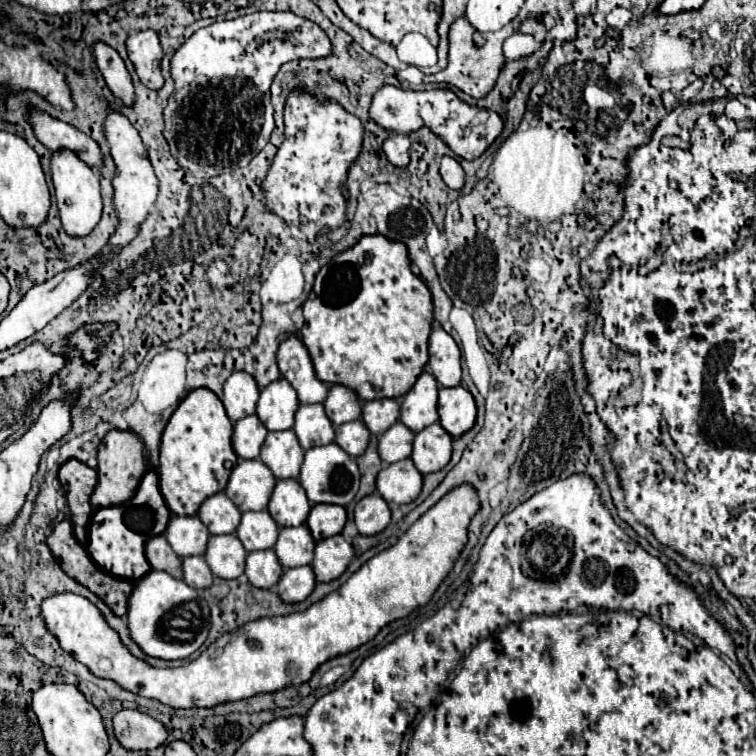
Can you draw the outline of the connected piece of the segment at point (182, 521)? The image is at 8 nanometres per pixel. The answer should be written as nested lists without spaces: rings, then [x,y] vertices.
[[[173,515],[165,531],[165,537],[179,557],[191,557],[191,555],[203,555],[207,551],[207,541],[211,533],[197,515],[191,517]]]

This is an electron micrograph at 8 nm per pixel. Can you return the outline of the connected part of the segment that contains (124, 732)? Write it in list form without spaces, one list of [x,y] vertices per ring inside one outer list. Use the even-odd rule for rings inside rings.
[[[123,709],[113,717],[115,735],[125,749],[149,751],[167,741],[167,729],[161,721],[137,709]]]

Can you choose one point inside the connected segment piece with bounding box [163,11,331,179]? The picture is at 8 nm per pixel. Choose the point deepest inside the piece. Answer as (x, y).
(226, 118)

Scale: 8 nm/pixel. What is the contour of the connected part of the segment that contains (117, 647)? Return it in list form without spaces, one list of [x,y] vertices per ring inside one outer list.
[[[463,483],[455,487],[455,491],[449,491],[443,495],[435,507],[431,507],[425,515],[421,515],[409,529],[399,537],[399,541],[377,553],[373,559],[369,559],[359,571],[355,571],[337,591],[329,593],[323,597],[319,603],[313,603],[309,609],[301,613],[289,613],[281,617],[271,617],[271,619],[257,619],[251,623],[245,623],[243,627],[221,635],[213,645],[209,645],[199,659],[191,661],[189,665],[183,667],[173,667],[173,669],[157,669],[143,659],[137,659],[131,655],[131,651],[121,643],[119,633],[109,627],[101,611],[85,597],[75,595],[75,593],[61,593],[53,595],[43,601],[43,617],[47,623],[47,629],[59,639],[59,645],[73,653],[73,657],[81,663],[85,663],[97,677],[113,679],[121,687],[125,687],[131,693],[137,693],[141,697],[157,699],[169,707],[183,709],[183,707],[215,707],[219,703],[227,701],[239,701],[239,699],[249,699],[257,693],[271,693],[277,689],[285,689],[289,685],[301,685],[311,679],[313,671],[343,653],[349,653],[357,649],[359,645],[371,641],[385,625],[391,621],[397,621],[401,617],[407,617],[411,611],[417,607],[423,607],[437,587],[445,581],[447,573],[453,569],[455,559],[459,559],[461,551],[467,545],[467,527],[471,519],[475,517],[475,511],[479,511],[479,495],[471,483]]]

